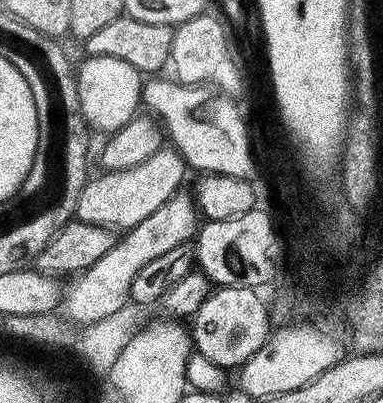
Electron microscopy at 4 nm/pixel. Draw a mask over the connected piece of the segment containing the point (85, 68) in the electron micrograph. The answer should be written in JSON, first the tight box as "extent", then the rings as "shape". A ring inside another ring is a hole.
{"extent":[76,56,144,134],"shape":[[[86,56],[76,68],[80,110],[91,129],[111,134],[122,129],[127,122],[139,115],[144,100],[144,76],[128,62],[107,56]]]}

